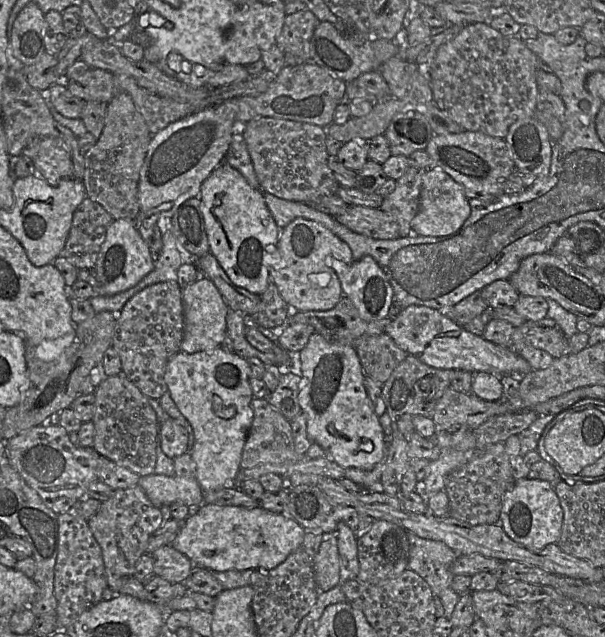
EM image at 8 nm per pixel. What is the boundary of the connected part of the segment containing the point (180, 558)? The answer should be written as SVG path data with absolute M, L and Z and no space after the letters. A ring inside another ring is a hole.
M164 545L152 553L154 574L171 583L183 583L193 568L193 562L171 545Z

